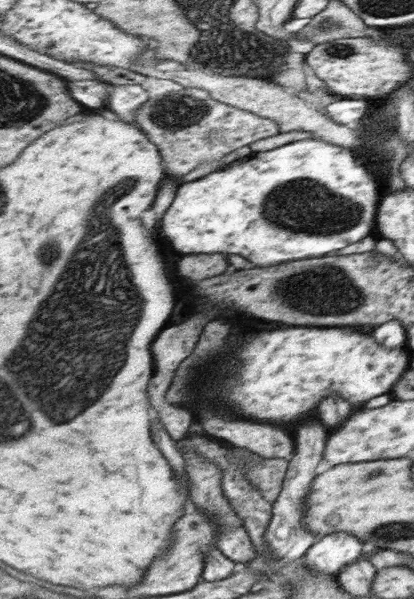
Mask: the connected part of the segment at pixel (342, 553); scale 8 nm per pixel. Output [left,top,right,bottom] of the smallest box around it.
[303,532,364,577]

